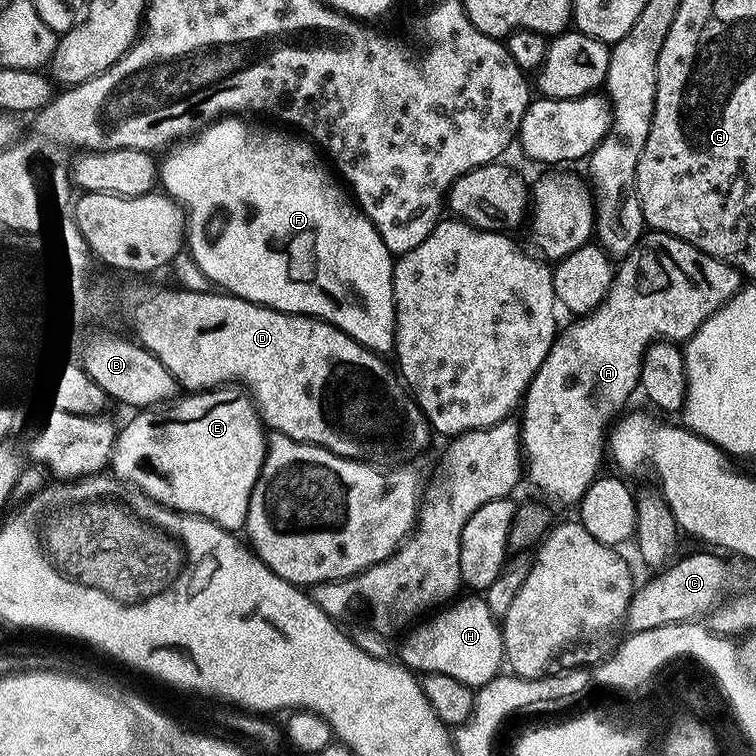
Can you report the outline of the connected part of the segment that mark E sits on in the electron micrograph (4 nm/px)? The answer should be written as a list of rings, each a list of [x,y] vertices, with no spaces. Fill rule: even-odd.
[[[240,386],[196,390],[182,396],[163,406],[137,411],[133,415],[136,417],[117,431],[110,461],[111,475],[141,488],[154,498],[154,502],[173,508],[175,512],[190,512],[193,516],[213,520],[230,533],[239,533],[248,523],[250,498],[260,477],[266,451],[266,428],[256,402]]]

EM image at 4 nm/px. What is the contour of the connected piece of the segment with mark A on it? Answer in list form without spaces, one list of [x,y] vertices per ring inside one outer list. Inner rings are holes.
[[[645,231],[644,235],[640,237],[639,242],[628,252],[628,255],[619,261],[618,267],[614,272],[612,285],[604,301],[593,312],[588,313],[588,315],[573,319],[571,321],[573,324],[565,332],[563,329],[557,335],[555,342],[552,344],[552,349],[549,350],[542,362],[542,366],[534,374],[534,378],[530,383],[528,383],[528,388],[524,392],[522,401],[524,420],[522,419],[522,423],[520,424],[520,442],[526,465],[527,483],[529,480],[538,491],[545,492],[546,495],[550,496],[558,504],[579,505],[588,487],[601,475],[602,469],[600,469],[600,463],[603,462],[604,456],[606,460],[606,433],[609,431],[613,421],[625,411],[624,403],[631,398],[632,391],[634,393],[637,391],[640,382],[640,371],[642,370],[642,360],[648,347],[655,344],[657,340],[687,342],[704,324],[705,320],[713,316],[729,298],[735,296],[741,287],[742,274],[728,263],[724,263],[720,259],[716,259],[694,246],[690,246],[690,242],[686,242],[682,238],[674,238],[665,232]]]

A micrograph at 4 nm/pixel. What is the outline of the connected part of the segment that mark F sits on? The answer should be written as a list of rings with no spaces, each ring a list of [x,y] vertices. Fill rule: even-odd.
[[[221,118],[215,120],[213,124],[203,128],[195,136],[185,138],[175,146],[169,147],[166,152],[168,157],[159,161],[158,180],[162,188],[164,184],[163,191],[171,196],[186,213],[187,251],[194,258],[194,262],[198,262],[202,274],[206,274],[206,278],[213,285],[219,286],[227,293],[241,296],[255,304],[264,304],[279,312],[325,320],[328,324],[333,324],[335,328],[345,332],[350,338],[357,340],[362,346],[366,346],[370,351],[381,354],[391,353],[396,346],[396,303],[392,289],[394,256],[382,242],[380,231],[368,219],[368,215],[360,211],[353,197],[342,187],[333,169],[322,159],[315,143],[309,142],[303,135],[281,130],[279,127],[276,127],[277,129],[255,128],[254,125],[247,124],[244,120],[247,119]]]

